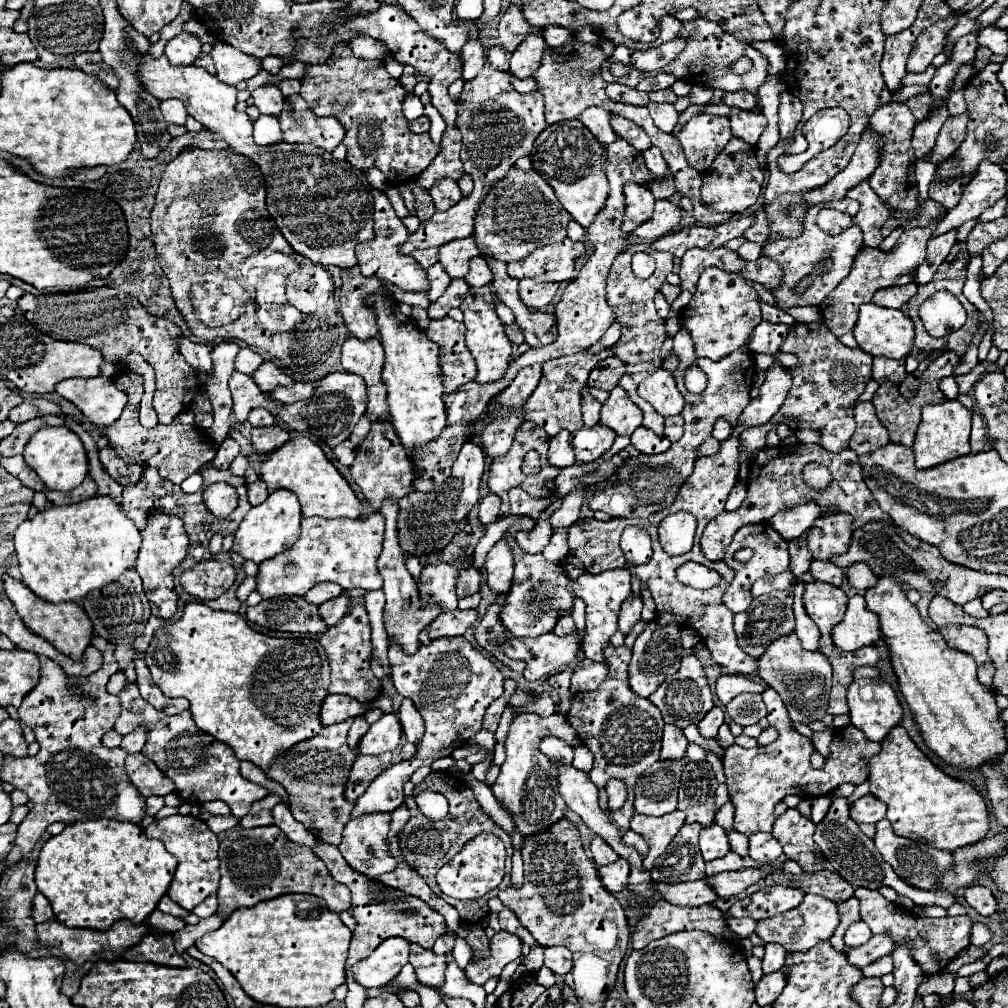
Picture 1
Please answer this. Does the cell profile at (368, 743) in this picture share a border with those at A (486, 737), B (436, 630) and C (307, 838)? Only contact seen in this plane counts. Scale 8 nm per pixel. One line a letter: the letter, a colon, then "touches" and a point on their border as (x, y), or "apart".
A: apart
B: apart
C: apart

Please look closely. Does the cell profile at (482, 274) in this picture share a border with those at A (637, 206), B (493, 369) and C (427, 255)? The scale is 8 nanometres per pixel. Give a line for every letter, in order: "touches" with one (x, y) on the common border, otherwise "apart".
A: apart
B: touches (480, 286)
C: apart

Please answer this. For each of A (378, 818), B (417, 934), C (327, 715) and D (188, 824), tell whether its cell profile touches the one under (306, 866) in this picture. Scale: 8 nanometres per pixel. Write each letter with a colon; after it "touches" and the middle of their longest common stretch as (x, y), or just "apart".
A: apart
B: touches (334, 878)
C: apart
D: touches (219, 867)

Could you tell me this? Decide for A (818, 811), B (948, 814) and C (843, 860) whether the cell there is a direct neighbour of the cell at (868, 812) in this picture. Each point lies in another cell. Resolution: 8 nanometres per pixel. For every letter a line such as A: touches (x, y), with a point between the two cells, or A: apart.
A: apart
B: touches (881, 801)
C: touches (852, 816)

